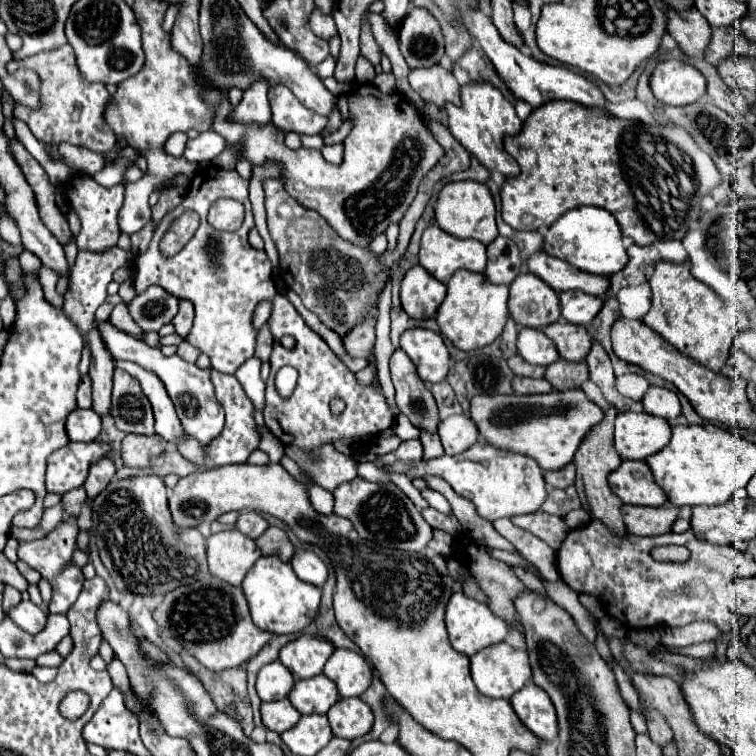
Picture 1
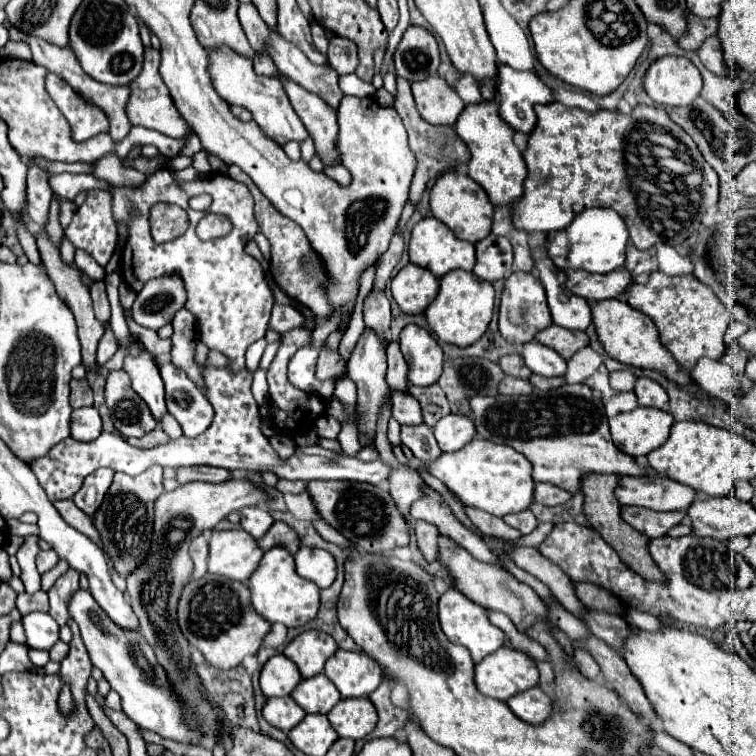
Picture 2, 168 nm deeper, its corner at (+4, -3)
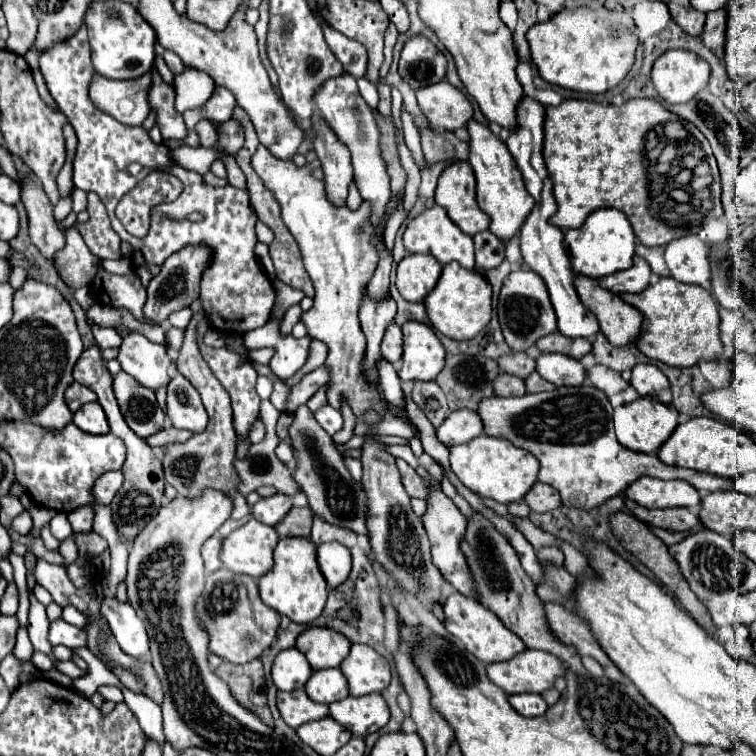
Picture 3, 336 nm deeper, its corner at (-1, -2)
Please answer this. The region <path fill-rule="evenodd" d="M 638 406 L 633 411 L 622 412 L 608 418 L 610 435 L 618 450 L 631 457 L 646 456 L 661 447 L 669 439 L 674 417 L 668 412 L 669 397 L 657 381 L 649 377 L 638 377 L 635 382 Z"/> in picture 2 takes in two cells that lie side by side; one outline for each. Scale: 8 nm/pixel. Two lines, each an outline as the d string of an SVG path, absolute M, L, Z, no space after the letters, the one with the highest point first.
M638 377L634 392L638 406L668 410L669 397L657 381L649 377Z
M637 406L633 411L622 412L608 418L610 435L618 450L631 457L646 456L669 439L674 417L668 410Z

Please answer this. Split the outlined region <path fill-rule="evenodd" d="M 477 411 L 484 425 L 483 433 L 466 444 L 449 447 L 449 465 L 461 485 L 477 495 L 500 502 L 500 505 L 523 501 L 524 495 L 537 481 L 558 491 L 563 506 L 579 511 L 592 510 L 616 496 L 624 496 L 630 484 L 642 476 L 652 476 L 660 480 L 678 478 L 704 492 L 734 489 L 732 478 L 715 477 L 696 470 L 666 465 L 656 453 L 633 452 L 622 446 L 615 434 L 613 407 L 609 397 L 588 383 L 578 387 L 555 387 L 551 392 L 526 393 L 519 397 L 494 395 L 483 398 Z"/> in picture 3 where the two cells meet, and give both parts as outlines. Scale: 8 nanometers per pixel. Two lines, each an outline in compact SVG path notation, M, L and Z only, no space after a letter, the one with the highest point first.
M588 383L578 387L555 387L551 392L526 393L519 397L494 395L483 398L477 411L484 425L484 434L506 438L517 448L536 456L539 462L537 481L552 486L560 494L563 506L573 510L592 510L616 496L624 496L630 484L642 476L660 480L678 478L704 492L734 489L732 478L666 465L656 453L633 452L622 446L615 434L609 397Z
M484 433L466 444L449 447L449 465L461 485L477 495L500 502L500 505L523 501L539 474L536 456L517 448L506 438L495 438Z

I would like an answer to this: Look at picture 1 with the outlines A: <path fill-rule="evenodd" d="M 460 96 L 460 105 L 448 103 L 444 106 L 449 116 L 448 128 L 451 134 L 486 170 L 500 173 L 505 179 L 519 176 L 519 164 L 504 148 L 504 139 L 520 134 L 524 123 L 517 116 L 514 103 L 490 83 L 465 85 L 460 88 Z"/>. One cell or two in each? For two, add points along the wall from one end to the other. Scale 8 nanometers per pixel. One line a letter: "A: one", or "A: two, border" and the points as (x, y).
A: one

